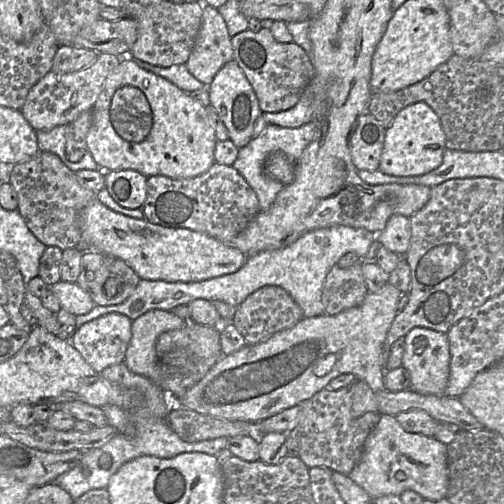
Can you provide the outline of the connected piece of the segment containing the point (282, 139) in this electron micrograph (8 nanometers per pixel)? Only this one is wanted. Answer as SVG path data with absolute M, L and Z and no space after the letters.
M312 120L297 128L281 127L274 124L267 124L261 134L244 147L239 148L238 156L232 166L246 179L249 185L255 191L261 210L267 210L275 201L278 193L284 185L264 172L264 162L267 156L273 151L283 151L289 157L298 160L305 148L314 140L322 135L321 123L318 120Z

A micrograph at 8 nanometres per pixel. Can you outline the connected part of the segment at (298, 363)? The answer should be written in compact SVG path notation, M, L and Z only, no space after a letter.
M389 282L378 292L368 292L363 302L349 309L346 309L336 315L327 315L323 314L320 316L303 318L295 326L282 330L275 333L268 339L254 345L244 345L240 350L229 354L223 355L214 366L207 372L207 374L193 387L191 387L183 397L177 400L177 404L181 407L193 410L195 412L210 415L213 417L225 419L225 420L237 420L237 421L249 421L249 422L260 422L269 417L276 415L277 413L298 405L299 403L310 399L317 392L324 388L328 388L329 382L338 377L341 374L351 373L356 377L356 380L364 381L373 392L379 393L386 390L384 385L384 375L385 375L385 352L383 350L383 343L386 339L387 332L394 320L396 314L398 313L397 304L403 293L398 290L396 287L391 285Z

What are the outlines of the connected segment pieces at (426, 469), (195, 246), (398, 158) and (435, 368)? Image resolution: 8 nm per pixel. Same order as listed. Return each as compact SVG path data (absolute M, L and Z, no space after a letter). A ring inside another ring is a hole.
M382 414L365 441L359 462L347 476L362 487L372 500L385 495L399 496L405 490L413 490L426 500L438 501L445 498L448 492L447 445L434 437L407 432L394 415Z
M97 199L80 213L81 237L77 247L83 252L100 252L123 260L140 279L169 282L198 282L238 271L247 256L203 232L170 228L135 219L109 209Z
M425 102L401 109L386 129L379 170L393 176L419 176L441 165L446 149L445 133L434 110Z
M415 327L405 335L402 367L410 375L410 389L423 395L445 395L450 374L450 349L447 333Z

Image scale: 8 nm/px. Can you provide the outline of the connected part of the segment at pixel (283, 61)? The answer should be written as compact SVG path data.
M270 28L257 32L250 29L231 38L233 59L253 87L262 112L279 112L292 108L300 99L313 76L313 65L302 47L295 42L275 40Z

